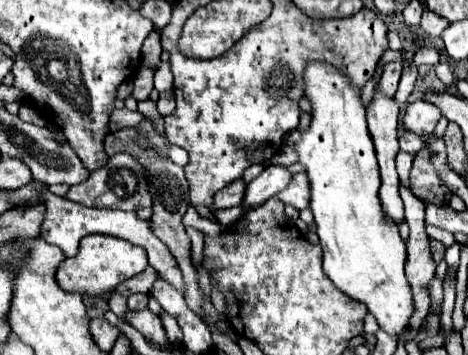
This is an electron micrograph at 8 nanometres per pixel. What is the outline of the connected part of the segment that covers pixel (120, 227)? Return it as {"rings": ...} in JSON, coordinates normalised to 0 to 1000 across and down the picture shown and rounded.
{"rings":[[[103,530],[90,535],[94,541],[94,575],[98,575],[98,603],[94,603],[94,625],[85,642],[85,665],[103,682],[124,693],[145,727],[162,721],[167,710],[167,682],[171,670],[188,665],[188,659],[231,659],[231,665],[248,665],[261,676],[274,676],[282,687],[303,693],[316,710],[316,732],[321,749],[333,761],[338,783],[355,789],[363,806],[372,806],[389,834],[397,834],[397,800],[389,783],[385,755],[376,749],[376,732],[368,727],[359,693],[350,693],[350,682],[342,682],[342,670],[333,659],[325,659],[325,648],[316,648],[316,620],[299,620],[291,608],[291,597],[261,597],[261,592],[214,592],[214,586],[184,586],[175,575],[162,575],[145,558],[128,558],[115,552]]]}

